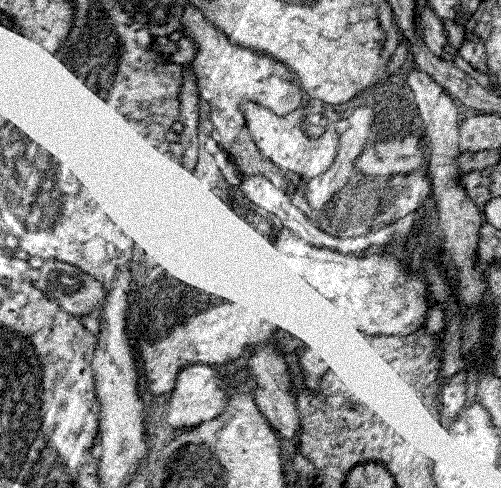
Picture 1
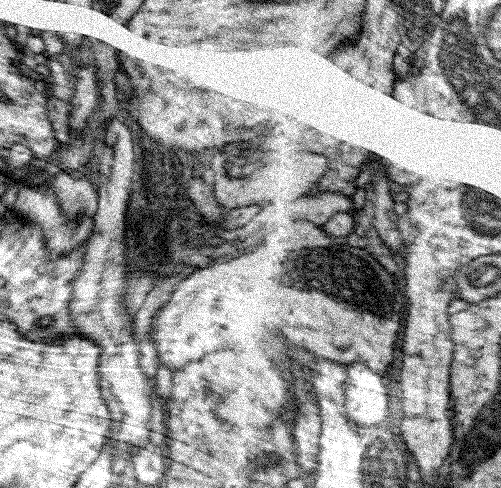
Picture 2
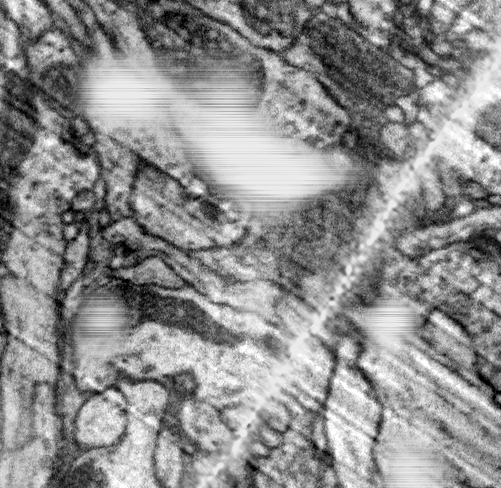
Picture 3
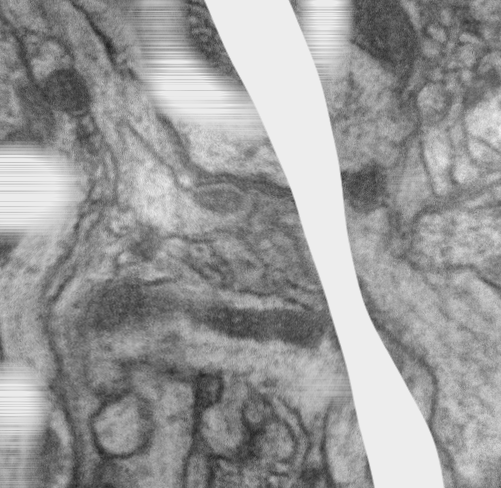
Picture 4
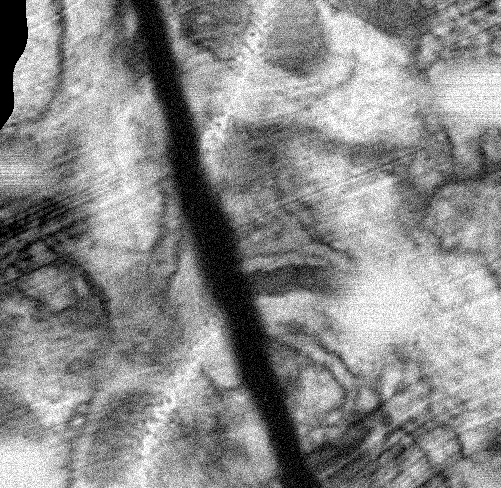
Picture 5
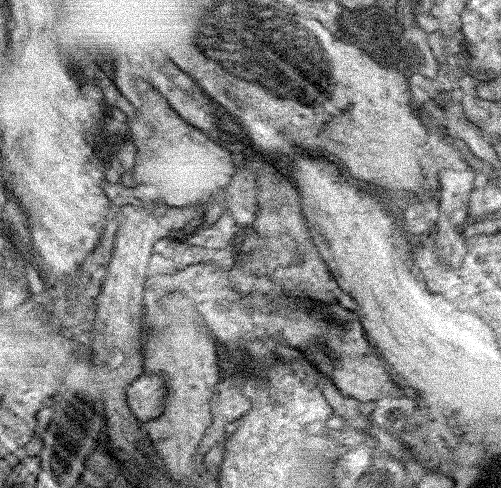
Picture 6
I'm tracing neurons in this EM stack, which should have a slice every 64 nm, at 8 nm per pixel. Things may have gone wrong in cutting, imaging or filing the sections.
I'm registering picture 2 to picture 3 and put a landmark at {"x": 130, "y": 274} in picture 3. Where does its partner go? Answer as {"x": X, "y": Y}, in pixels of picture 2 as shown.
{"x": 329, "y": 240}

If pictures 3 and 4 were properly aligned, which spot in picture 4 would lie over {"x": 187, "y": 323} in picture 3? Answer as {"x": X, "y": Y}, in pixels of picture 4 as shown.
{"x": 212, "y": 317}

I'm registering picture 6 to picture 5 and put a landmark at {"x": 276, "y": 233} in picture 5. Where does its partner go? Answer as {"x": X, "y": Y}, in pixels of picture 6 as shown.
{"x": 300, "y": 261}

